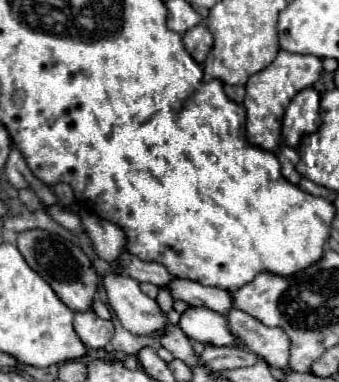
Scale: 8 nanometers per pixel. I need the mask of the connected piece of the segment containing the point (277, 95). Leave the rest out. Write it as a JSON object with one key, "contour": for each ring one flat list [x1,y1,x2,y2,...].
{"contour":[[280,50,276,60,268,68,250,76,250,80,246,82,246,98,244,98,248,142,254,144,254,146,260,146,264,150,276,152,282,144,282,116,284,116,284,110,286,110,288,102,302,88,312,86,318,80,320,72,322,72,320,58]]}

